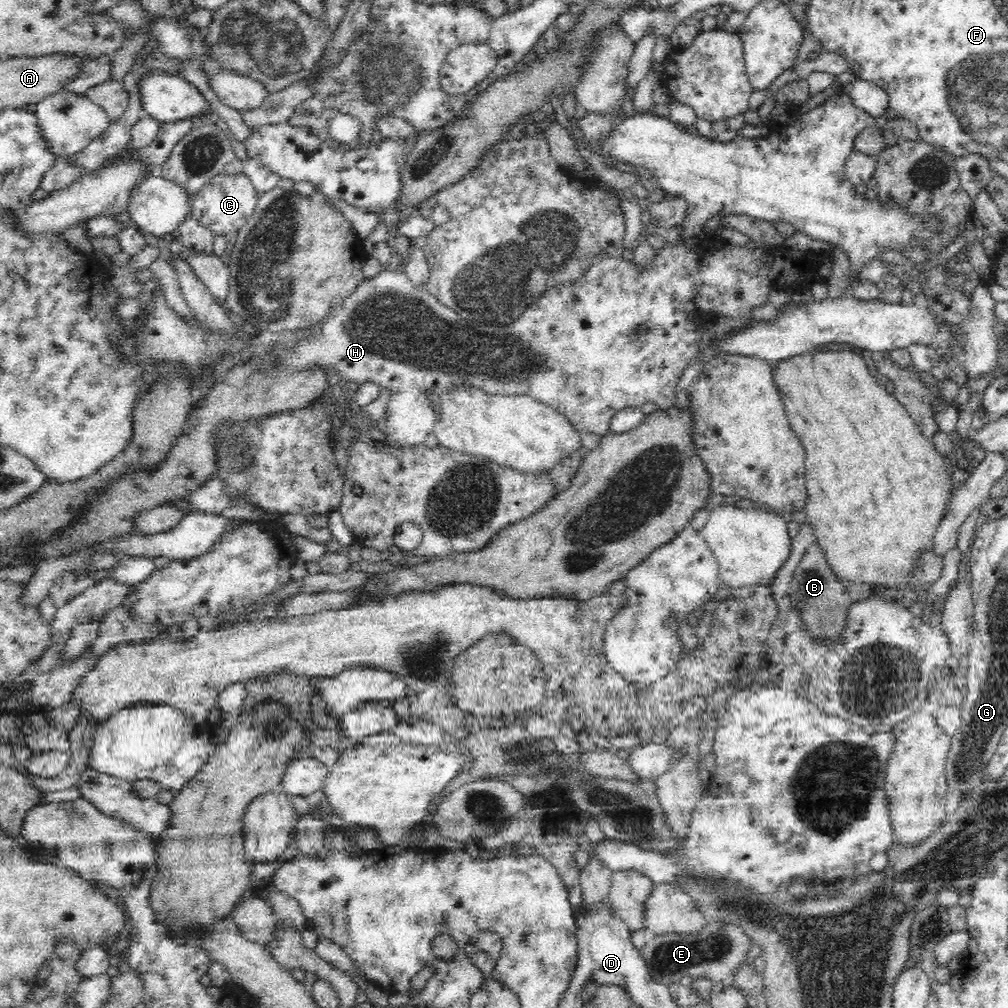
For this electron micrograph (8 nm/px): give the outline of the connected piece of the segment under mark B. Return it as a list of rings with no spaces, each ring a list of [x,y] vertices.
[[[816,542],[809,546],[794,571],[790,590],[787,592],[788,600],[794,600],[797,608],[802,613],[806,630],[812,632],[814,638],[823,638],[828,644],[836,644],[840,638],[840,632],[844,630],[846,622],[846,610],[852,602],[862,598],[868,598],[872,594],[869,584],[858,584],[858,582],[846,582],[838,580],[837,574],[833,572],[827,561],[824,549]]]

